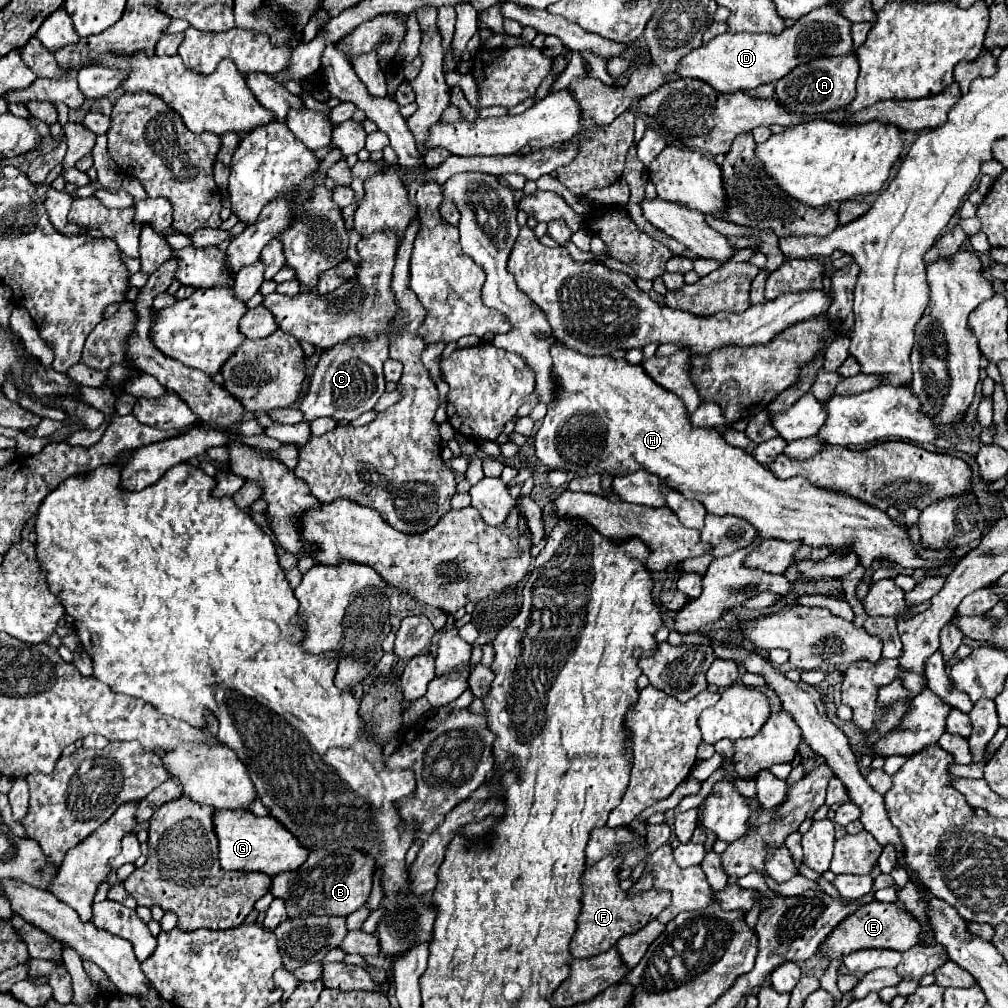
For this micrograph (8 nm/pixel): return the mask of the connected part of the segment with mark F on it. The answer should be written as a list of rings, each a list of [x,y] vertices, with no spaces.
[[[605,856],[597,864],[585,870],[583,874],[583,910],[577,918],[577,930],[571,940],[573,958],[591,958],[597,954],[607,952],[611,946],[617,944],[619,938],[627,934],[639,932],[651,920],[659,916],[661,910],[671,904],[671,892],[649,888],[629,896],[627,890],[619,888],[619,856]]]

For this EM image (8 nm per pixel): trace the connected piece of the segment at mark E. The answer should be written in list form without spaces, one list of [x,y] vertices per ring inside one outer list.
[[[873,900],[869,904],[863,904],[851,916],[847,916],[831,932],[831,936],[821,944],[821,948],[829,960],[833,960],[833,958],[841,960],[843,956],[847,956],[855,950],[861,950],[861,948],[889,948],[889,950],[905,952],[905,950],[921,944],[921,930],[923,930],[923,926],[905,908],[901,908],[897,904],[883,904],[883,902]]]

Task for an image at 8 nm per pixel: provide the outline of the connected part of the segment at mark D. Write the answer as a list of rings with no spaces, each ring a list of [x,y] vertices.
[[[827,4],[819,10],[811,10],[801,16],[791,28],[785,28],[783,34],[719,34],[713,40],[693,48],[683,60],[679,60],[675,74],[679,78],[697,78],[711,84],[719,92],[735,92],[757,88],[759,84],[769,84],[781,80],[795,66],[821,56],[841,56],[853,50],[851,42],[851,22],[847,22],[841,12]]]

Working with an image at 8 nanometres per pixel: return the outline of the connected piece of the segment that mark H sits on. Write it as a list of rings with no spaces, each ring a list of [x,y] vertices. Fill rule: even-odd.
[[[559,342],[554,343],[550,354],[551,376],[559,380],[559,396],[555,396],[555,406],[551,404],[551,408],[547,408],[547,416],[543,418],[543,424],[535,436],[535,454],[545,466],[563,472],[575,472],[577,476],[607,472],[613,478],[625,476],[635,470],[647,470],[651,474],[657,474],[661,480],[667,480],[665,484],[685,498],[695,498],[705,504],[709,514],[729,514],[751,522],[761,538],[777,538],[787,542],[801,540],[803,544],[813,548],[827,546],[829,552],[841,556],[855,552],[861,566],[865,568],[869,568],[875,560],[887,560],[911,570],[935,570],[955,562],[955,546],[925,548],[921,544],[919,548],[915,548],[909,540],[907,528],[891,520],[883,510],[861,504],[861,500],[849,494],[823,488],[819,490],[819,486],[807,482],[803,476],[779,480],[771,474],[769,468],[761,466],[743,448],[729,446],[715,428],[693,428],[687,420],[683,402],[675,394],[655,384],[639,364],[631,364],[625,358],[615,360],[611,356],[587,356]]]

